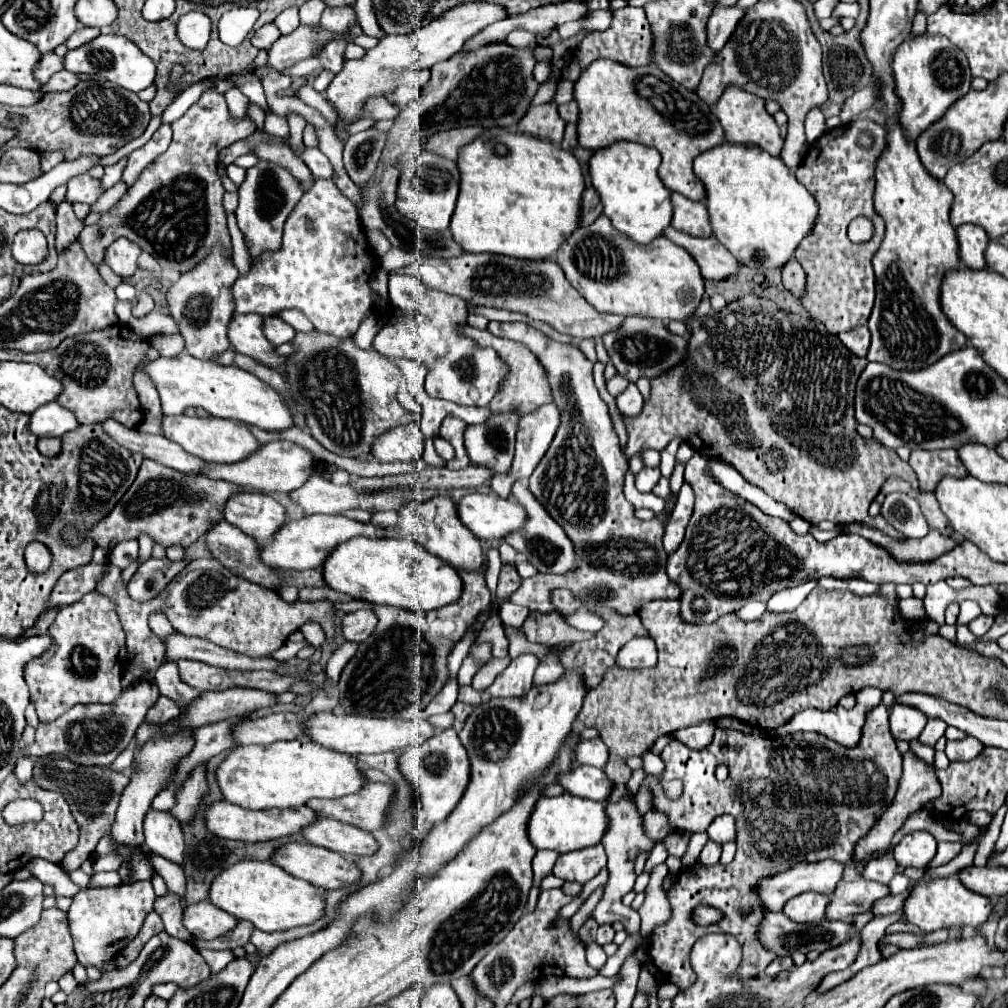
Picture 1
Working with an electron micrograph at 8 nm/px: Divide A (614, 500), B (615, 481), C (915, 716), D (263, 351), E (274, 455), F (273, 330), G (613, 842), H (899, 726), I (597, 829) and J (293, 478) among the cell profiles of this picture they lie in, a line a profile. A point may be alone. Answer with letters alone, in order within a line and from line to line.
A B
C H
D
E J
F
G
I

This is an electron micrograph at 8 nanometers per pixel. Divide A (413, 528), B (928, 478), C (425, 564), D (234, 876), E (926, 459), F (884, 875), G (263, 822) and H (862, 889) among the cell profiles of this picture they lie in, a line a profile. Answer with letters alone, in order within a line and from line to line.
A
B E
C
D
F
G
H

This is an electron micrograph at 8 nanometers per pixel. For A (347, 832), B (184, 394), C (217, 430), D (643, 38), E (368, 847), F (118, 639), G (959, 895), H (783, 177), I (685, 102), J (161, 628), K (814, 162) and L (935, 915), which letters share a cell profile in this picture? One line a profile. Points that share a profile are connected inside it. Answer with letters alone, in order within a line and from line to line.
A E
B
C
D
F
G L
H
I
J
K

